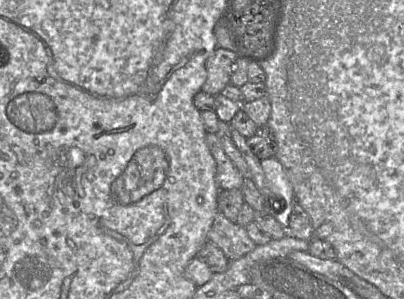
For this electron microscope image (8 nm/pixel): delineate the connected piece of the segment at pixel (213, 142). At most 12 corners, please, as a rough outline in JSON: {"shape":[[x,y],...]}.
{"shape":[[216,133],[206,142],[216,162],[219,189],[241,189],[244,177]]}

